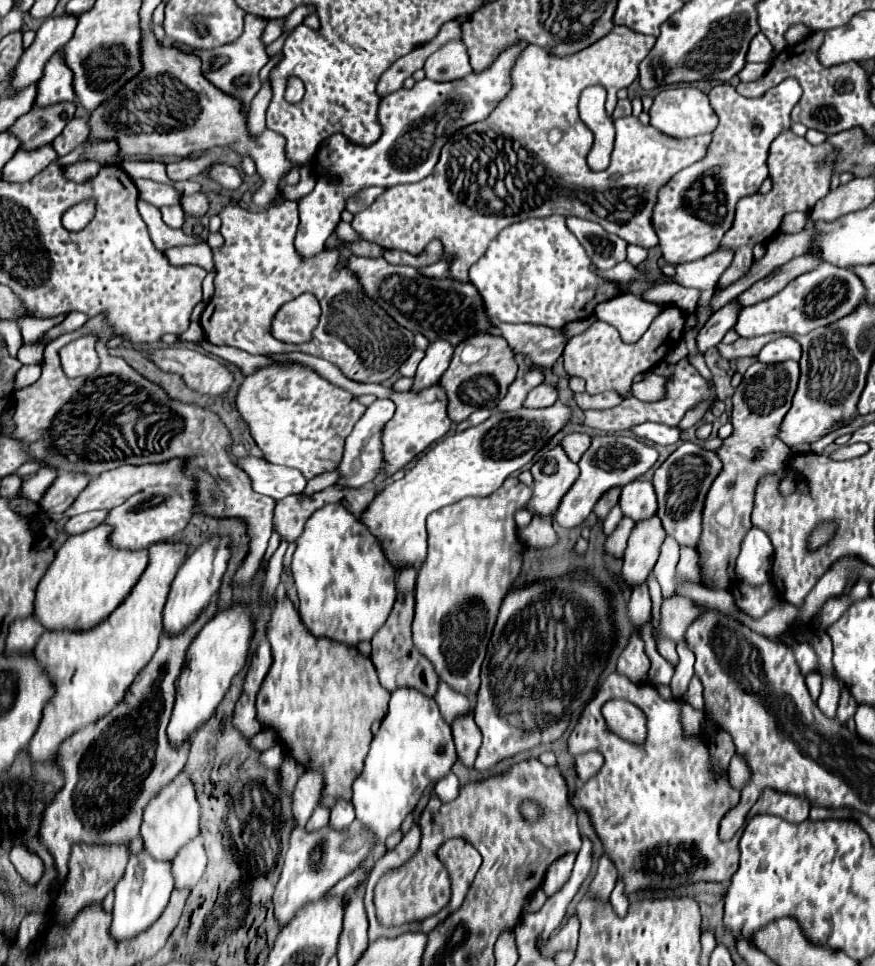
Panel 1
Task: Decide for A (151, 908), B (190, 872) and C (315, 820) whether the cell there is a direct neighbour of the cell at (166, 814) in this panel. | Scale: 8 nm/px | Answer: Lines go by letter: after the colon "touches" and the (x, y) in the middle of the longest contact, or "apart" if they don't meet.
A: touches (154, 858)
B: touches (182, 847)
C: apart

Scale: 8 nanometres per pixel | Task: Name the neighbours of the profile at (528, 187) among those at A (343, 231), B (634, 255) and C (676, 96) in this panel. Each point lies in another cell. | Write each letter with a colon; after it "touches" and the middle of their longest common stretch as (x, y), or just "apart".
A: touches (355, 231)
B: touches (638, 245)
C: touches (677, 137)

